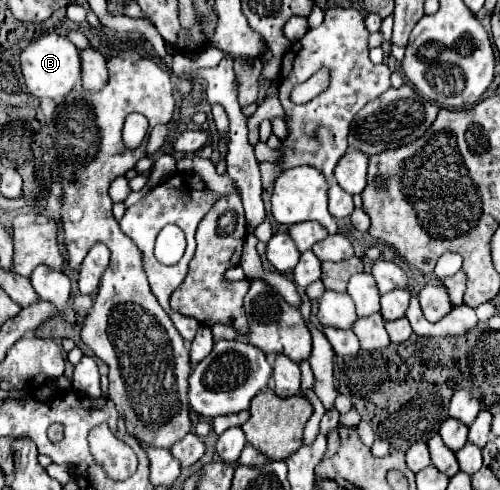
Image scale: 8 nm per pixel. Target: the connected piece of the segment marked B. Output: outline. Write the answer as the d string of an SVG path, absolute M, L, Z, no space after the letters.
M44 34L38 40L30 42L20 54L22 74L28 86L28 92L36 98L52 98L62 100L74 88L76 80L80 78L80 56L78 48L60 34Z

